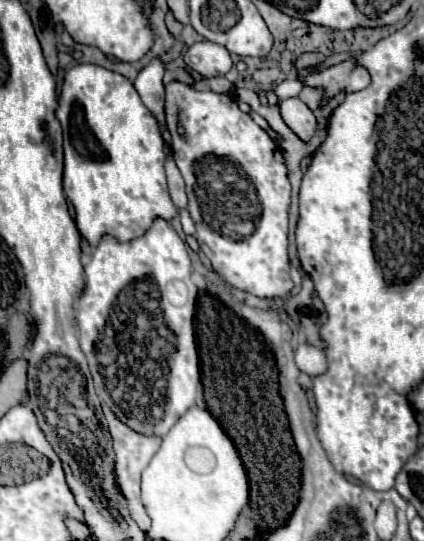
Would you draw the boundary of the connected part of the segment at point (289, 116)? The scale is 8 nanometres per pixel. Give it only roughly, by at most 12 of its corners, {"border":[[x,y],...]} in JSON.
{"border":[[298,97],[282,99],[284,123],[304,141],[316,131],[314,113]]}

